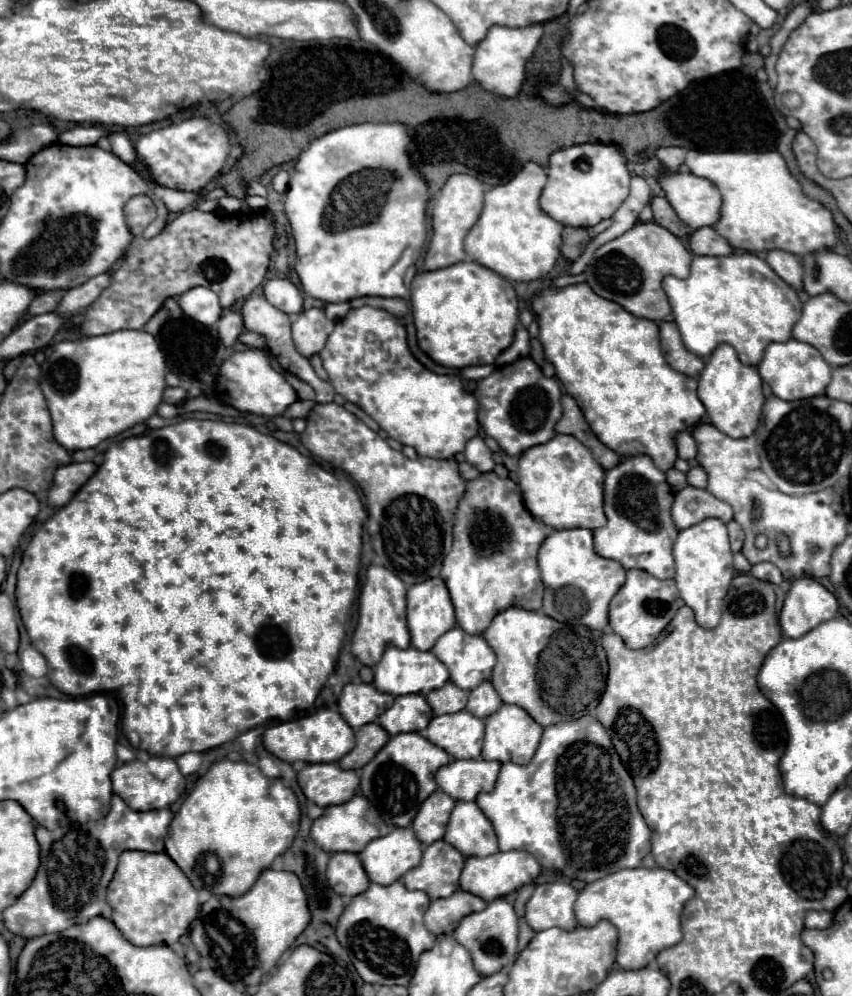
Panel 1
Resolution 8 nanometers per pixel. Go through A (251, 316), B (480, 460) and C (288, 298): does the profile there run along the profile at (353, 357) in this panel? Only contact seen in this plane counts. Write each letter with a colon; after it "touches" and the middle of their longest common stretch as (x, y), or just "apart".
A: touches (332, 386)
B: touches (468, 440)
C: apart

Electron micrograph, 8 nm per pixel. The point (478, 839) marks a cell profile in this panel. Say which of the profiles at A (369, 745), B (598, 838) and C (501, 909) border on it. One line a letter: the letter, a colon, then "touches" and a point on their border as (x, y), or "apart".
A: apart
B: touches (490, 823)
C: apart

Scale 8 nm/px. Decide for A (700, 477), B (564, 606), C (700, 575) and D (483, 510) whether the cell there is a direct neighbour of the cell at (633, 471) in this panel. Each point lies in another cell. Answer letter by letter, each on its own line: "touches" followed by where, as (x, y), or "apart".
A: apart
B: touches (604, 556)
C: touches (673, 555)
D: apart

